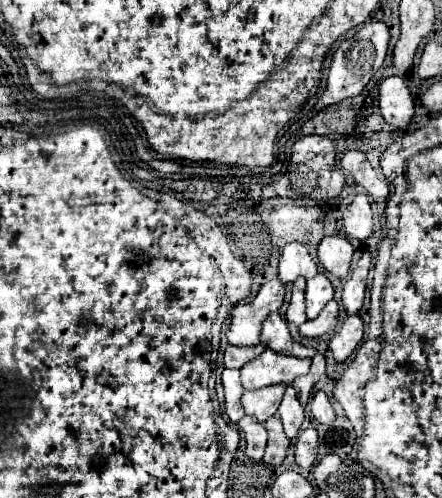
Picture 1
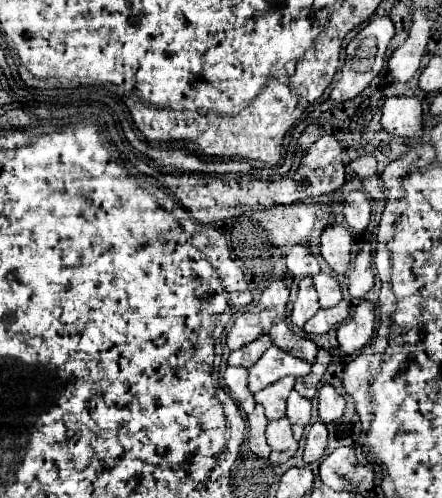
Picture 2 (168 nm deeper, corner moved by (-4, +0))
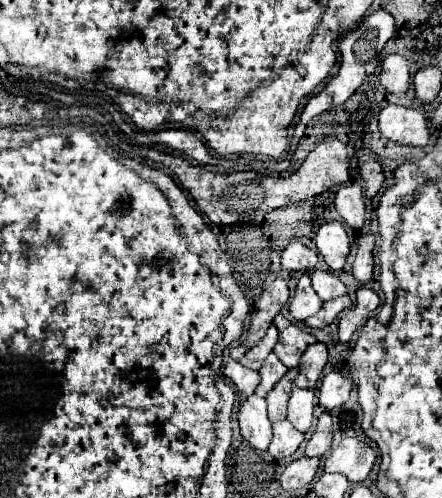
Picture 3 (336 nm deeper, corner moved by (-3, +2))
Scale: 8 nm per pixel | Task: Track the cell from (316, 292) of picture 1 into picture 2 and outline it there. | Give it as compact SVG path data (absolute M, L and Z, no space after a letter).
M319 272L317 276L313 276L313 286L315 286L317 294L319 294L321 308L333 308L343 300L341 288L339 288L337 280L331 274Z

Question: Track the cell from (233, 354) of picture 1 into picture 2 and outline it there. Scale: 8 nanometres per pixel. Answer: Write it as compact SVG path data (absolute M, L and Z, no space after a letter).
M261 336L249 344L245 344L239 350L233 350L229 356L229 366L243 366L243 368L251 368L261 354L271 346L271 338L269 336Z

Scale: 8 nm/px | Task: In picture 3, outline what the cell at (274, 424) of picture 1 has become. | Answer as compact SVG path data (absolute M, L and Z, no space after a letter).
M282 420L282 422L272 424L272 430L274 430L274 438L270 442L268 452L276 460L292 456L298 450L298 446L302 444L302 440L304 440L304 434L298 432L288 420Z

